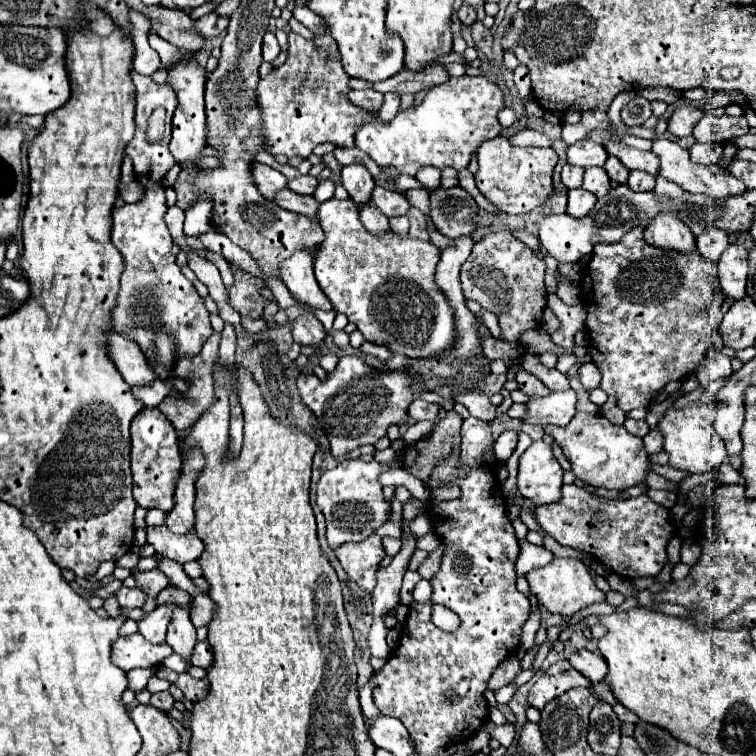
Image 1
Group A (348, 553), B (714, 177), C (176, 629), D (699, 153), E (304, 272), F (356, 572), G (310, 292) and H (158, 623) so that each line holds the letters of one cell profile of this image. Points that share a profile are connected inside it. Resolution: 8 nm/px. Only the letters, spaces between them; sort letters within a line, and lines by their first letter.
A F
B
C
D
E G
H

